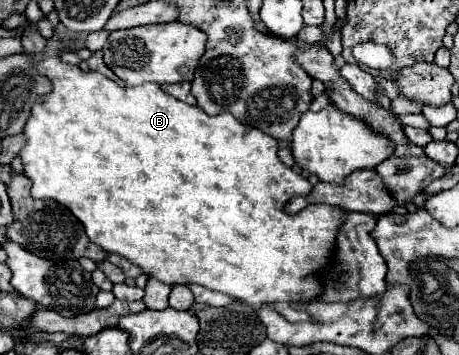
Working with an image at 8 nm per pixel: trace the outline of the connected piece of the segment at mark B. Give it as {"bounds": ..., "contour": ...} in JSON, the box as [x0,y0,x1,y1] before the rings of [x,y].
{"bounds":[21,57,345,323],"contour":[[[43,57],[37,63],[37,71],[43,71],[53,83],[51,95],[43,99],[43,103],[37,103],[33,107],[31,117],[25,125],[25,135],[27,135],[27,145],[21,151],[21,159],[25,165],[25,175],[33,181],[31,195],[35,199],[57,199],[57,203],[69,207],[73,215],[83,223],[85,233],[93,243],[99,247],[105,247],[105,251],[119,253],[131,263],[137,263],[149,277],[153,275],[187,275],[181,279],[171,279],[171,277],[157,277],[159,281],[167,285],[187,285],[187,283],[197,283],[213,291],[221,291],[225,295],[235,297],[237,301],[243,301],[251,307],[273,307],[279,311],[287,321],[299,323],[299,321],[309,321],[311,315],[307,311],[297,311],[293,305],[303,303],[309,305],[317,301],[317,297],[323,293],[323,287],[319,283],[319,273],[331,263],[331,255],[335,251],[335,239],[337,233],[343,225],[343,213],[345,209],[333,207],[333,205],[309,205],[305,211],[299,211],[297,215],[287,215],[283,211],[285,203],[297,195],[309,195],[309,181],[295,173],[291,167],[283,165],[281,159],[277,157],[279,143],[277,139],[265,135],[263,131],[257,131],[253,127],[245,127],[243,123],[237,123],[233,115],[221,113],[215,117],[205,115],[199,107],[191,107],[183,101],[173,99],[171,95],[165,95],[155,83],[145,83],[139,87],[119,87],[111,79],[107,79],[101,73],[85,73],[77,65],[67,65],[59,57]]]}

